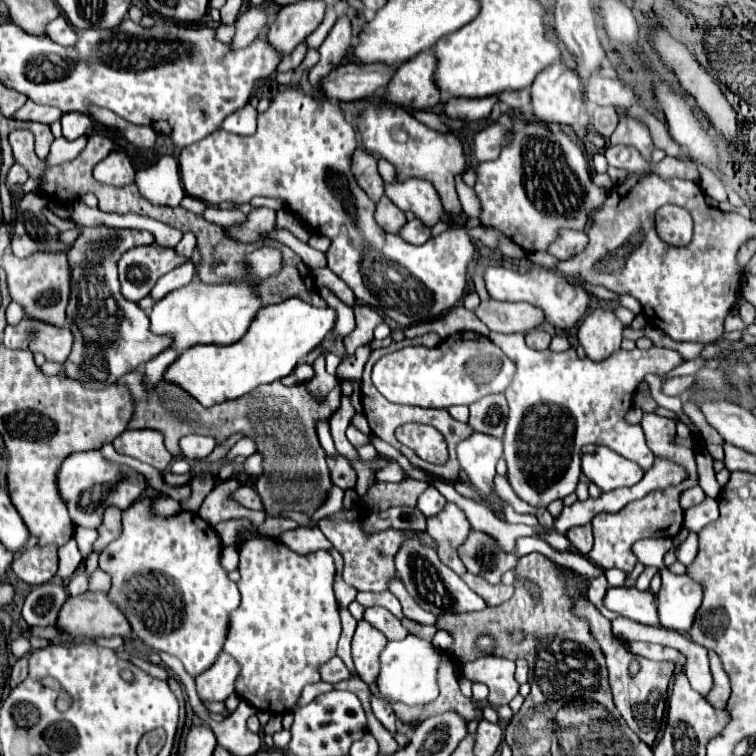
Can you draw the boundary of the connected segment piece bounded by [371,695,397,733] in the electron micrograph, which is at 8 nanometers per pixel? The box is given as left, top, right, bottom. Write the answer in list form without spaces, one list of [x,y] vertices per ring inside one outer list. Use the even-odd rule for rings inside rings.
[[[371,695],[371,709],[373,709],[373,715],[383,723],[383,727],[393,733],[395,725],[397,725],[397,717],[393,713],[393,707],[389,703],[383,703],[379,697]]]

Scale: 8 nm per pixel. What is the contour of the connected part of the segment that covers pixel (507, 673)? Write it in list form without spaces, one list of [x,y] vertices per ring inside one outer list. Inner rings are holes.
[[[485,657],[473,663],[465,663],[463,675],[471,681],[485,683],[489,687],[489,703],[483,709],[483,717],[489,721],[497,721],[499,715],[493,705],[511,703],[511,699],[519,693],[519,683],[513,677],[515,663],[503,657]]]

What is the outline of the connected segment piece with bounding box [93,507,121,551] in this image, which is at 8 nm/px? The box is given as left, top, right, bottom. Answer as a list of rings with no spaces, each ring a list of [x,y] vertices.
[[[111,507],[105,511],[105,521],[101,523],[101,537],[95,541],[93,549],[101,551],[105,549],[111,541],[115,541],[121,535],[121,511]]]

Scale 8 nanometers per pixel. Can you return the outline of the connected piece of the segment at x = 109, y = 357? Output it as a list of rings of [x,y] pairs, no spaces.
[[[107,227],[81,229],[81,235],[67,255],[73,279],[67,319],[75,335],[73,351],[65,361],[67,377],[79,379],[87,383],[87,387],[103,389],[123,377],[123,373],[145,365],[149,359],[171,347],[171,337],[153,335],[149,329],[147,313],[137,303],[123,299],[119,293],[115,263],[119,261],[121,253],[151,243],[155,243],[155,237],[149,231],[111,231]]]

